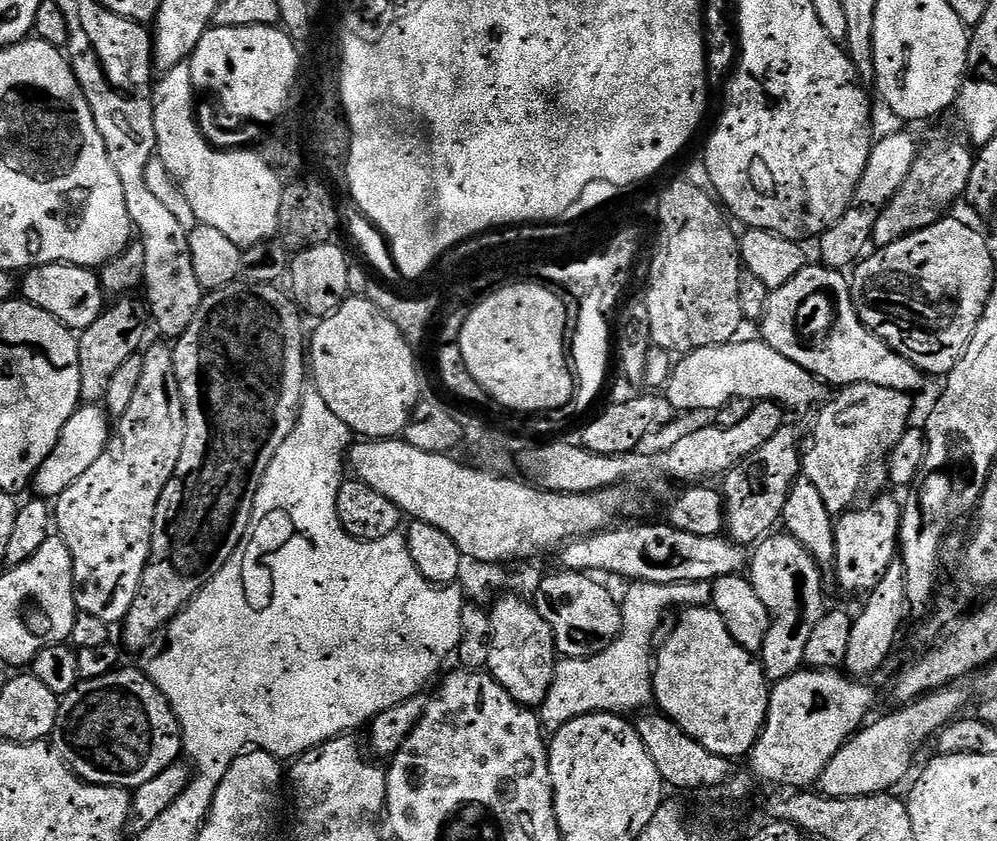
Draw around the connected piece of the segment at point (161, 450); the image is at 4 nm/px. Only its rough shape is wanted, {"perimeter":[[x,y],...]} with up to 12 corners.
{"perimeter":[[147,345],[102,458],[54,501],[76,607],[126,618],[182,458],[172,348]]}

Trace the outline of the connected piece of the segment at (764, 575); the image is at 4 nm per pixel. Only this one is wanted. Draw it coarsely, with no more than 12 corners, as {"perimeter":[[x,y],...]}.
{"perimeter":[[773,533],[748,576],[770,614],[758,659],[772,682],[805,667],[826,611],[822,568]]}

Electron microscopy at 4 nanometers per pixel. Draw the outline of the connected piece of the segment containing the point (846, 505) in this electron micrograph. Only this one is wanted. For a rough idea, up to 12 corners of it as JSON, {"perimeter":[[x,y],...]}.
{"perimeter":[[849,384],[799,445],[831,514],[910,427],[907,392]]}

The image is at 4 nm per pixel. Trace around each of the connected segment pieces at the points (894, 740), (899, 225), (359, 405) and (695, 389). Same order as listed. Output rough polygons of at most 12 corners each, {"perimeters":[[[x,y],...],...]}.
{"perimeters":[[[957,682],[865,723],[826,762],[832,800],[891,793],[965,711]],[[961,140],[917,155],[874,222],[885,248],[937,224],[974,170]],[[367,296],[310,336],[314,391],[357,437],[399,437],[413,345]],[[760,338],[681,355],[668,380],[680,412],[733,396],[788,410],[821,381]]]}

